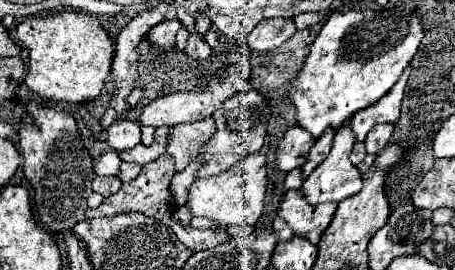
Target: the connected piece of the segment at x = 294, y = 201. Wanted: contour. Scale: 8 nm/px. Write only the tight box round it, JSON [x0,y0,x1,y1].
[276,190,336,244]

